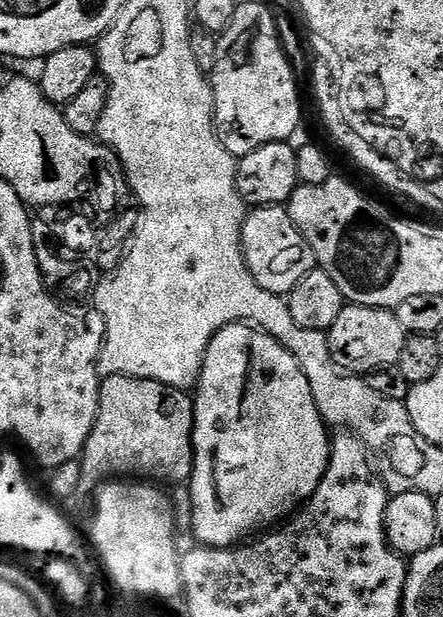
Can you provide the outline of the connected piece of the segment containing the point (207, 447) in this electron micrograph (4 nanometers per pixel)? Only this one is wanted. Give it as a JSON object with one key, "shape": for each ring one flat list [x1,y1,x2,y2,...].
{"shape":[[247,323,230,324,217,332,206,351,192,399,194,469,188,489,190,524,199,545,233,548,249,541,259,530,285,521,312,498,328,470,332,436,326,433,328,425,316,406,316,398,312,398,312,386,304,378,300,362,276,338]]}

